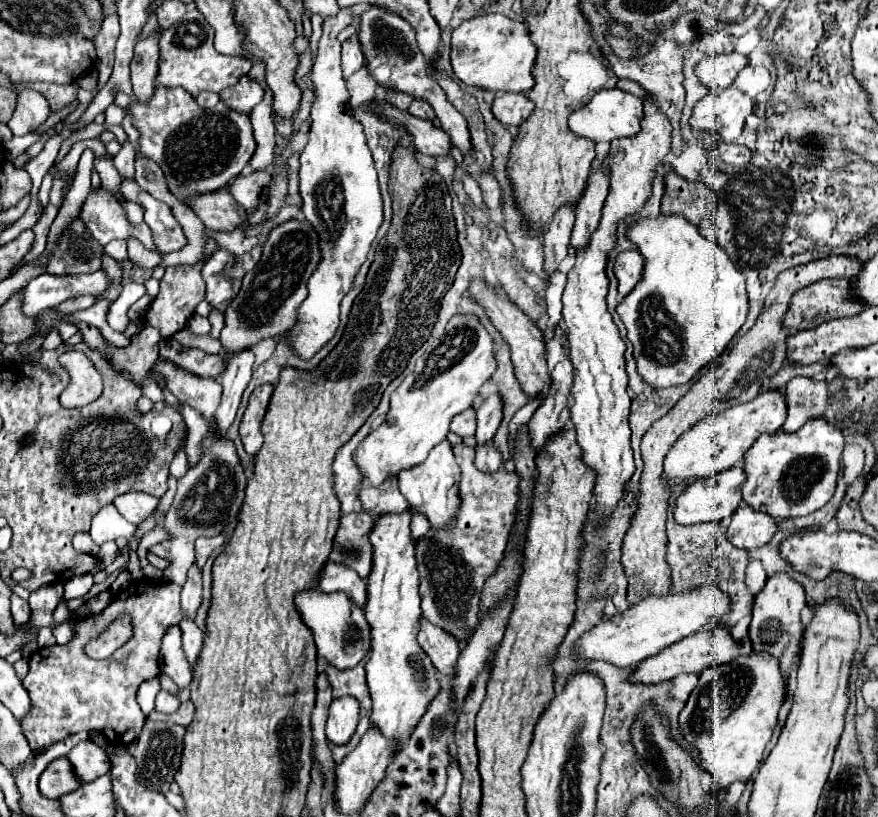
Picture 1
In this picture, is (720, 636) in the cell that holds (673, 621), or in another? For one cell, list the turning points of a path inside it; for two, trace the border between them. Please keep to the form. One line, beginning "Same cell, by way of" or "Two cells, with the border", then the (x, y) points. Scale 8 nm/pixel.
Two cells, with the border (635, 668), (640, 662), (660, 654), (662, 650), (667, 650), (668, 646), (672, 646), (673, 643), (690, 637), (701, 629), (723, 622)

